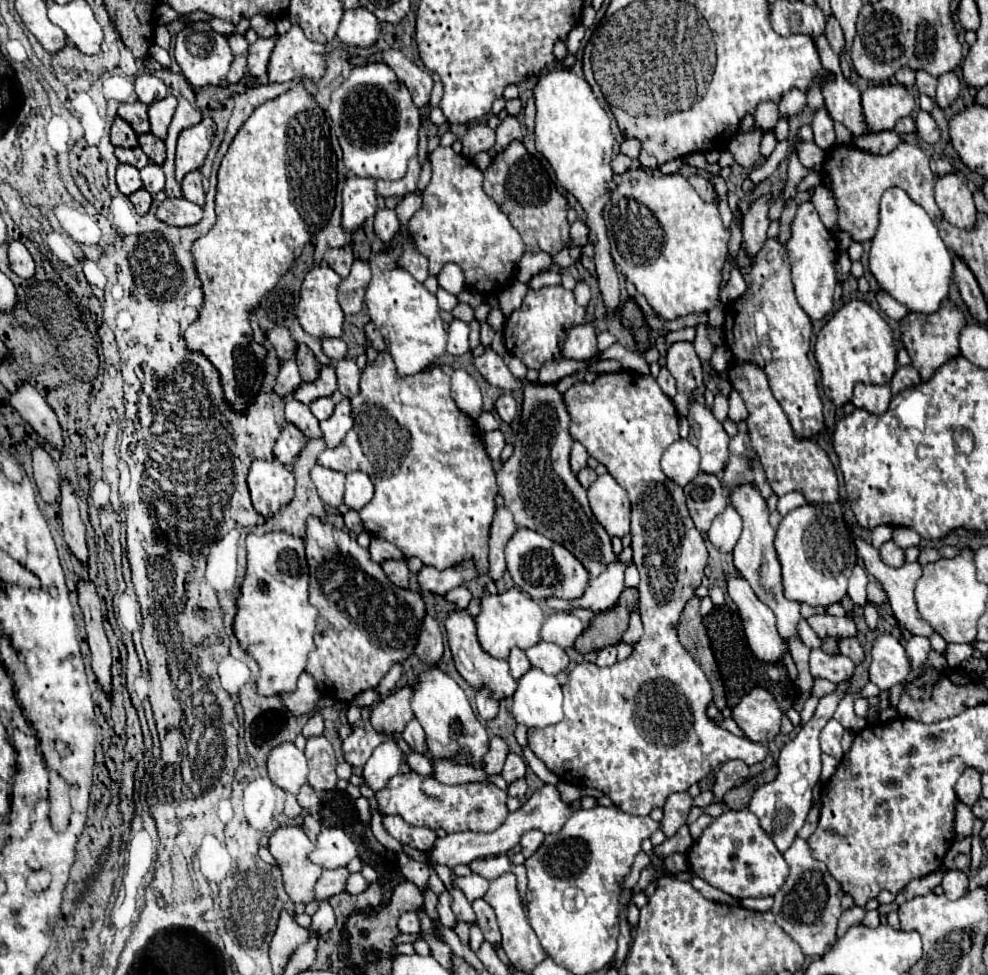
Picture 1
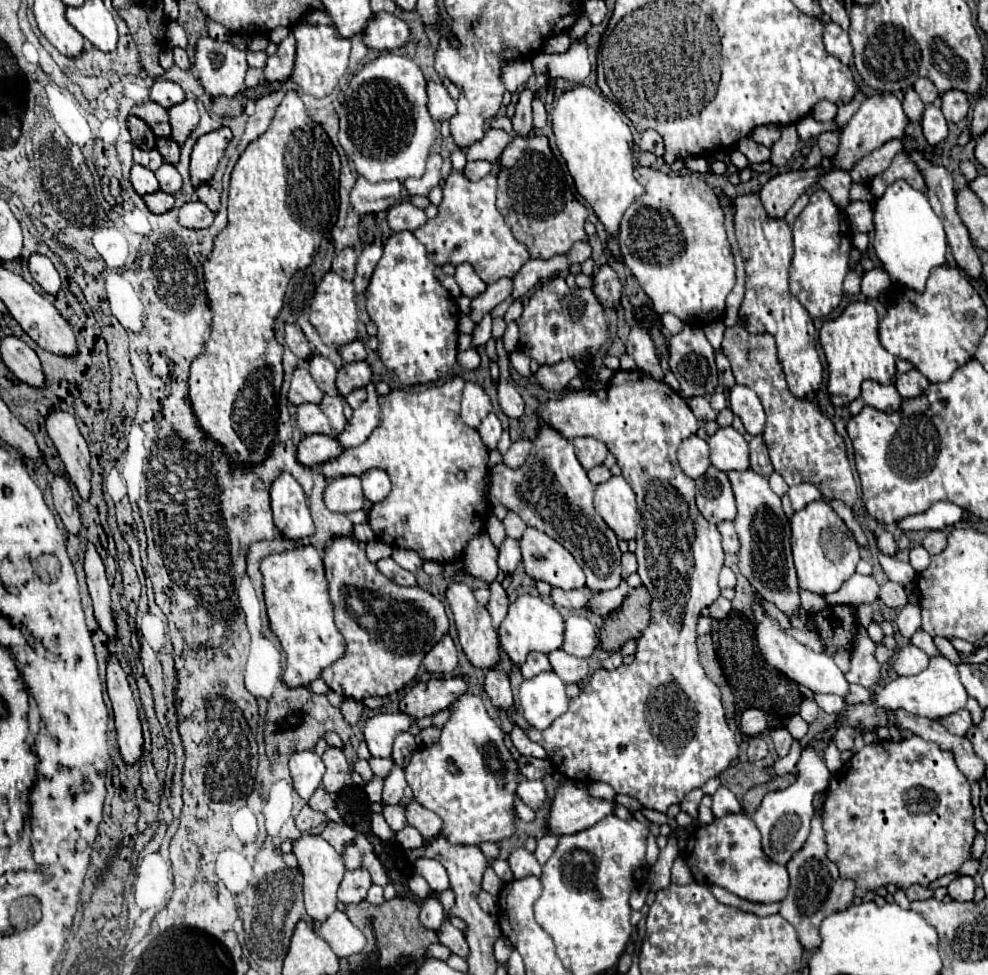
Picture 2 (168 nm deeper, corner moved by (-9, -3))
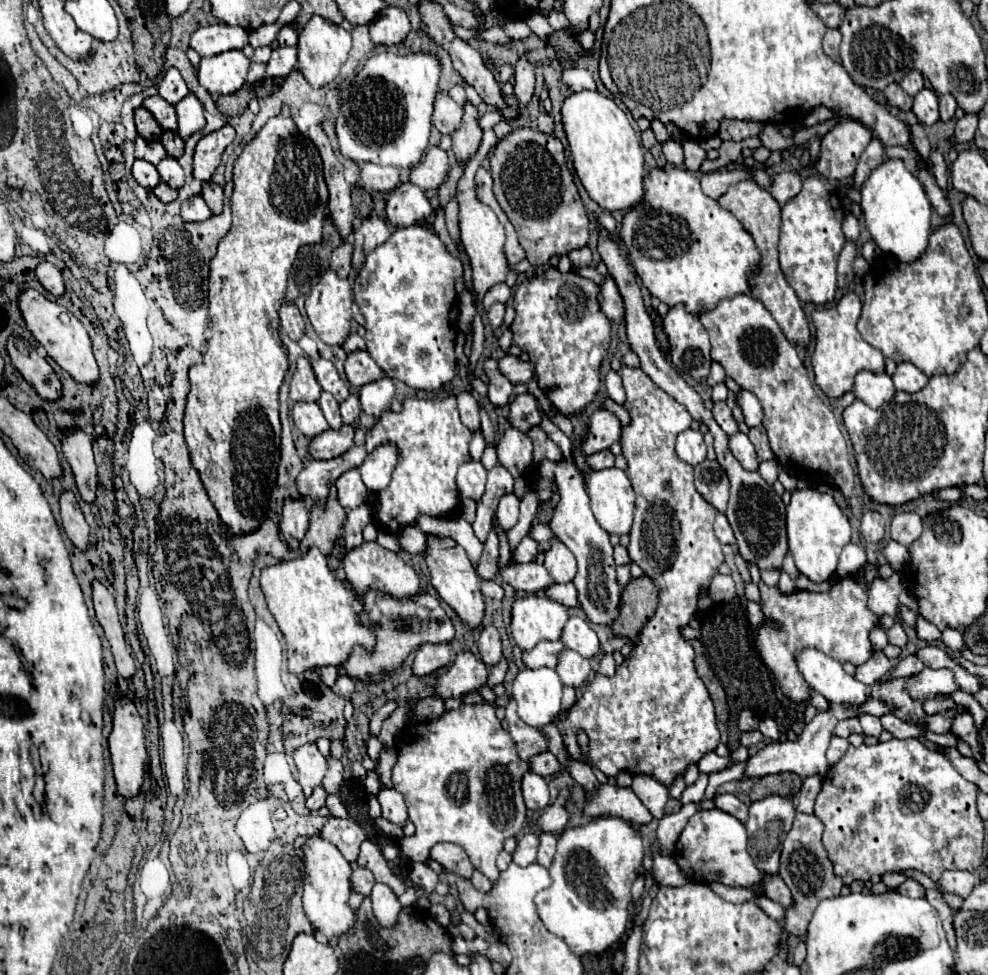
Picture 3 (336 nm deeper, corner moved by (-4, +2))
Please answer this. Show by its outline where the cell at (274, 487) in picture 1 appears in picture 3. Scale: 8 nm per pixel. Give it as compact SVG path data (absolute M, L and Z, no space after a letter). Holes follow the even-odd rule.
M286 500L280 520L280 532L290 550L296 550L308 530L308 510L302 500Z

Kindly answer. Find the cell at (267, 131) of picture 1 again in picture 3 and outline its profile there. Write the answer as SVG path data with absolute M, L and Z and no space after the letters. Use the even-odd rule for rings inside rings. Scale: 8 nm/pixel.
M282 108L282 112L274 118L270 118L266 122L266 126L256 134L256 138L248 144L248 148L244 148L244 152L238 156L236 164L234 164L234 194L232 194L232 228L228 230L228 234L220 240L218 244L218 252L212 258L210 264L210 292L208 292L208 314L210 314L210 340L206 344L206 354L204 360L196 366L190 368L190 394L188 394L188 404L186 404L186 414L184 414L184 434L186 434L186 444L188 444L188 452L190 452L190 462L196 468L206 494L210 498L210 502L214 504L216 512L220 514L220 520L226 524L228 534L230 536L244 536L244 534L252 534L256 532L262 522L268 516L270 510L270 494L272 488L276 484L276 470L280 464L280 420L278 420L278 390L284 382L284 376L288 372L288 352L286 346L280 340L280 320L278 320L278 310L286 292L286 276L292 268L292 262L296 258L296 252L300 246L304 244L312 244L312 242L320 242L322 238L322 224L326 218L326 210L328 208L328 188L322 176L322 160L320 154L316 152L316 146L298 134L292 118L290 118L290 110Z

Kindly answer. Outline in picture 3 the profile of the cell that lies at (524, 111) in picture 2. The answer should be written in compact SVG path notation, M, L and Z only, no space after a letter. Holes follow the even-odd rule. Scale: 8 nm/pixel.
M520 58L514 68L516 68L514 94L518 96L520 104L528 104L534 94L534 66L526 58Z

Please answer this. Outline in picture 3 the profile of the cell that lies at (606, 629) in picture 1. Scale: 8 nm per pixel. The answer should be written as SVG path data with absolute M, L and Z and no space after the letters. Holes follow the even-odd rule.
M640 576L636 580L632 578L622 592L620 616L612 630L618 636L636 640L642 626L654 616L656 606L658 606L658 586L648 576Z

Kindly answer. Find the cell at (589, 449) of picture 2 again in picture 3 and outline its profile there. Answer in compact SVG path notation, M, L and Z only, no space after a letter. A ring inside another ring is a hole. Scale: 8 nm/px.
M598 410L590 416L590 424L588 424L588 436L582 442L582 450L586 456L590 456L592 452L600 452L610 448L614 442L620 440L622 434L622 426L620 420L608 412L608 410Z

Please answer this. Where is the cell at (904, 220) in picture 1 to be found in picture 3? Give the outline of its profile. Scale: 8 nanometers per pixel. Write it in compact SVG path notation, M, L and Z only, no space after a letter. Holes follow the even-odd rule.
M884 160L870 172L860 188L862 212L866 228L882 252L894 254L898 260L912 262L928 246L930 226L930 200L926 198L922 182L904 166L902 160Z

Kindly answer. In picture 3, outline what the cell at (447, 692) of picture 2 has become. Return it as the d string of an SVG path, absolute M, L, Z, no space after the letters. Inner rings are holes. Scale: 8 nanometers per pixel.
M462 652L454 660L454 664L438 678L436 694L440 698L460 698L468 692L474 692L486 686L488 680L488 666L474 656L472 652Z

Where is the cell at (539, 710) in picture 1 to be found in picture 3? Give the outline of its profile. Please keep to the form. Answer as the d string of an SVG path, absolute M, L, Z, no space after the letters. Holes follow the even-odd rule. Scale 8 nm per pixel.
M524 668L512 682L512 698L518 702L518 714L526 724L532 726L546 726L550 724L556 714L560 712L560 698L562 698L562 682L552 668Z

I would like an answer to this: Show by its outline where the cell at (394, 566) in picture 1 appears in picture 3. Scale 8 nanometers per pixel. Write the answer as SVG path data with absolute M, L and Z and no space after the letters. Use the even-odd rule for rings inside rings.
M362 542L360 546L348 550L348 554L344 556L342 562L344 562L346 580L356 594L364 594L368 590L378 590L396 600L406 600L406 598L414 598L416 594L422 592L420 578L414 572L414 568L408 566L396 552L382 548L378 542Z

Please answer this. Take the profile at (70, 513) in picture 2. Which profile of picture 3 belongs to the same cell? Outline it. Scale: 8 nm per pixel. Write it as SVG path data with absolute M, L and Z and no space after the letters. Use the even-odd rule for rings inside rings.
M64 492L60 496L60 510L62 510L62 526L64 526L66 536L74 542L78 550L86 552L90 544L90 526L84 520L84 514L72 492Z

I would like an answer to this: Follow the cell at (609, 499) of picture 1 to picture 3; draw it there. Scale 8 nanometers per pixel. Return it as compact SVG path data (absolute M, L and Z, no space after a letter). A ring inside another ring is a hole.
M620 468L590 472L588 496L598 524L608 534L628 534L634 518L634 490Z

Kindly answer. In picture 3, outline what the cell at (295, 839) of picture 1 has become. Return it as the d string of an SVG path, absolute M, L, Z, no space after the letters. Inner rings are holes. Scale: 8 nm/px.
M322 836L308 838L302 850L304 850L304 862L306 862L304 896L302 896L306 918L316 930L320 930L328 938L328 942L334 942L344 934L352 934L356 924L356 910L350 908L350 902L348 902L352 896L350 862L340 854L340 850L332 842L324 840Z

